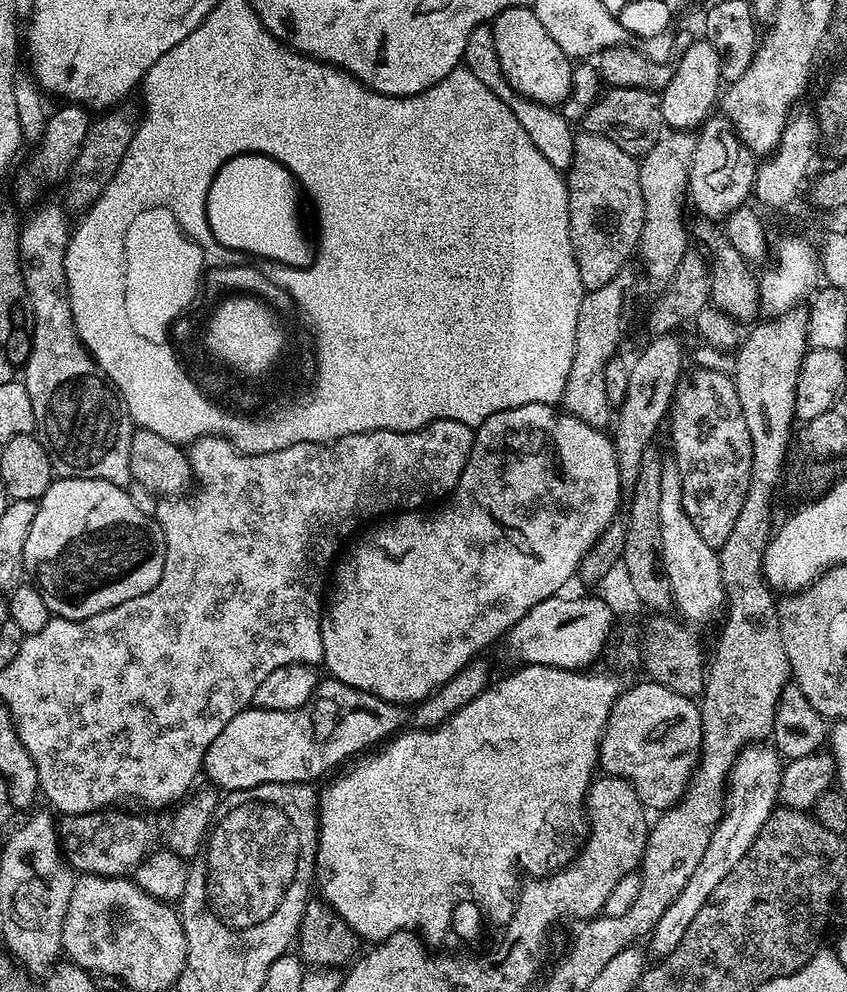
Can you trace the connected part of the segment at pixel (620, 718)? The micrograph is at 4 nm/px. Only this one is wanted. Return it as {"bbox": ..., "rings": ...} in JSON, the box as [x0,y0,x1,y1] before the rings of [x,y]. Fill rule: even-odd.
{"bbox":[598,683,702,810],"rings":[[[643,683],[621,691],[612,707],[608,725],[604,728],[604,737],[600,740],[598,764],[607,775],[632,783],[645,809],[667,810],[680,803],[688,790],[688,781],[692,779],[692,773],[700,762],[702,718],[695,699],[674,694],[674,690],[661,684]]]}

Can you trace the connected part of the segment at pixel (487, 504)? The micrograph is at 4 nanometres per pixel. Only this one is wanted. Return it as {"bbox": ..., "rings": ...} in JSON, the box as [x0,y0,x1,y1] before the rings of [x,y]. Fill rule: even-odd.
{"bbox":[320,404,622,706],"rings":[[[527,404],[502,410],[486,418],[475,429],[470,458],[456,489],[451,492],[450,499],[443,505],[445,508],[440,513],[405,510],[372,526],[377,528],[370,529],[353,546],[348,561],[340,568],[340,581],[337,582],[336,589],[333,592],[331,589],[330,600],[333,600],[333,604],[327,605],[320,622],[323,667],[332,671],[329,672],[331,679],[340,680],[346,686],[354,686],[358,690],[366,690],[378,698],[389,700],[391,704],[412,706],[426,699],[434,689],[440,688],[467,664],[473,663],[483,648],[490,647],[499,636],[501,639],[527,612],[534,610],[538,602],[565,591],[564,583],[572,575],[577,575],[584,555],[594,547],[600,535],[612,525],[612,521],[617,519],[619,512],[616,511],[622,508],[620,495],[622,489],[616,447],[612,445],[612,437],[607,431],[590,426],[550,404]]]}

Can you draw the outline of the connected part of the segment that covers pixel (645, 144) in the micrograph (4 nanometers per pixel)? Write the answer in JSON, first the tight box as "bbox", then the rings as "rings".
{"bbox":[582,87,666,158],"rings":[[[609,87],[596,103],[588,107],[582,124],[587,131],[610,138],[610,142],[622,146],[626,154],[637,158],[643,158],[658,143],[666,128],[660,93],[637,88]]]}

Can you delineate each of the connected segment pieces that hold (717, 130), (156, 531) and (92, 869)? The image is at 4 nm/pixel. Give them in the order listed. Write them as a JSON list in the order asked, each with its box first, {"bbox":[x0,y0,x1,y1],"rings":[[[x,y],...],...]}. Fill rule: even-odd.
[{"bbox":[687,114,757,222],"rings":[[[723,114],[709,115],[699,129],[694,158],[688,171],[687,199],[703,219],[720,222],[732,211],[747,205],[756,186],[757,157],[736,134],[736,128]]]},{"bbox":[24,478,166,620],"rings":[[[98,478],[53,479],[36,505],[24,547],[24,568],[27,575],[32,575],[31,583],[42,594],[49,613],[62,620],[85,620],[154,590],[165,562],[166,538],[160,521],[136,504],[127,488]]]},{"bbox":[59,806,156,877],"rings":[[[109,806],[96,812],[64,816],[59,821],[60,846],[69,868],[90,876],[127,877],[153,851],[152,839],[156,832],[151,822],[144,816],[120,810],[119,807]]]}]

